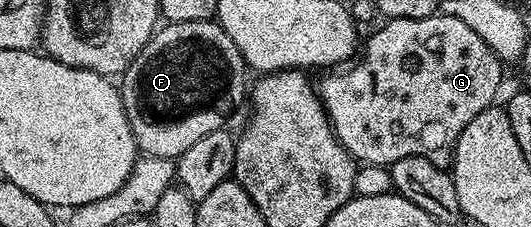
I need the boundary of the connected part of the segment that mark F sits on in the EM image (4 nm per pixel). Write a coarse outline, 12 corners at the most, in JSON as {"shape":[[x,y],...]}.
{"shape":[[216,19],[154,31],[119,91],[146,156],[226,127],[247,65]]}

